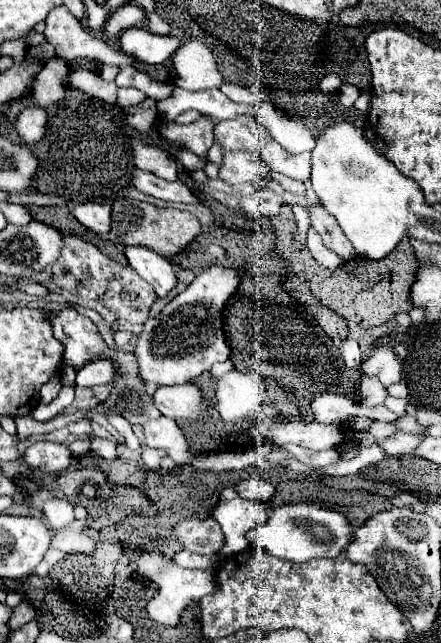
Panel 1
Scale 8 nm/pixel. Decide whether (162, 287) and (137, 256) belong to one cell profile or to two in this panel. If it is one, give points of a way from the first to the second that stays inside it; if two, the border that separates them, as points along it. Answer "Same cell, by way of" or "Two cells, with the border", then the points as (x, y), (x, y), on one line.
Same cell, by way of (153, 258)

